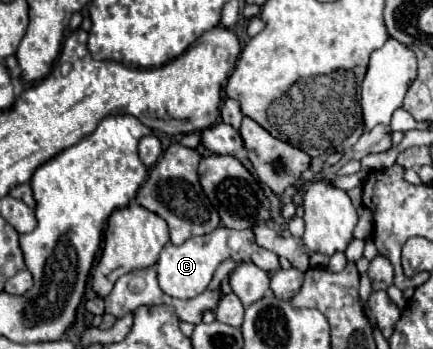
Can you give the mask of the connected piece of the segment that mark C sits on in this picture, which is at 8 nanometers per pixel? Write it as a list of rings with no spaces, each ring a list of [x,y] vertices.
[[[217,227],[217,229],[213,229],[213,233],[187,239],[183,245],[167,243],[161,251],[159,261],[157,261],[159,285],[171,297],[191,299],[191,297],[195,297],[195,295],[199,295],[207,289],[207,285],[213,279],[217,267],[225,259],[233,259],[235,263],[251,261],[265,271],[277,271],[279,269],[279,257],[273,251],[259,247],[255,243],[255,235],[253,235],[251,229],[235,231],[235,229],[227,229],[227,227]]]

